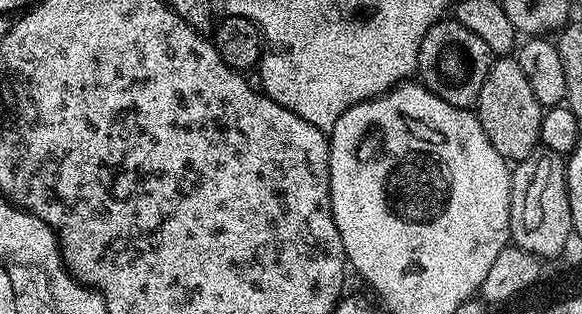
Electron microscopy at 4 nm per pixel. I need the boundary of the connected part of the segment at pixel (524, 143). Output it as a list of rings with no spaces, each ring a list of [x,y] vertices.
[[[511,55],[496,56],[489,67],[489,75],[485,75],[485,83],[481,83],[477,116],[485,135],[489,135],[489,143],[497,147],[508,163],[523,161],[540,148],[544,112],[545,106],[533,95],[533,87],[529,87],[529,79],[525,79],[519,60]]]

